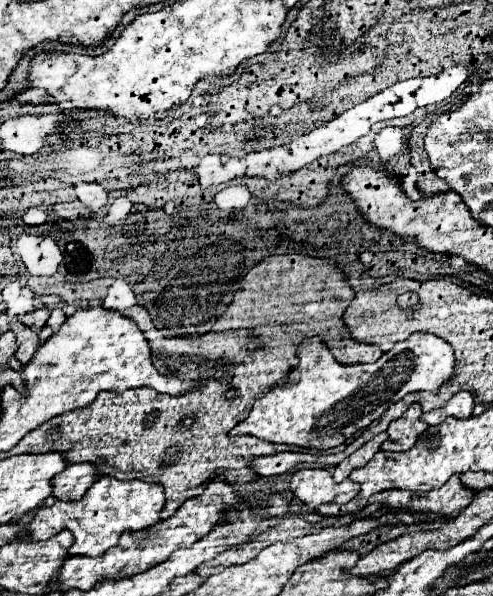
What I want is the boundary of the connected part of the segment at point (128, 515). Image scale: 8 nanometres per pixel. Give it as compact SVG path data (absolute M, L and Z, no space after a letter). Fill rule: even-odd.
M103 476L85 492L79 502L55 500L53 506L41 506L35 518L25 526L31 540L47 540L59 534L63 528L73 532L75 540L69 548L69 556L103 556L111 546L119 542L125 530L145 530L159 522L161 508L165 504L165 494L159 484L147 484L141 480L121 482L113 476Z

